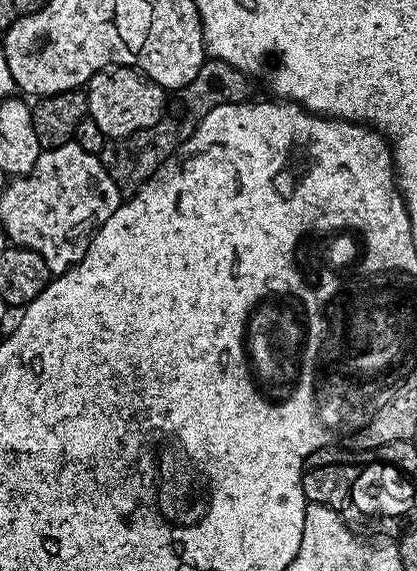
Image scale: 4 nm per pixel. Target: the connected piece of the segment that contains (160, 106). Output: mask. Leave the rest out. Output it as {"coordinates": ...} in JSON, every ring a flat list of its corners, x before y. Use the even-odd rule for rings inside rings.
{"coordinates":[[111,67,95,72,88,81,87,94,88,118,93,119,109,139,122,139,139,129,147,129,162,122,164,116,161,114,165,111,166,88,135,67]]}

